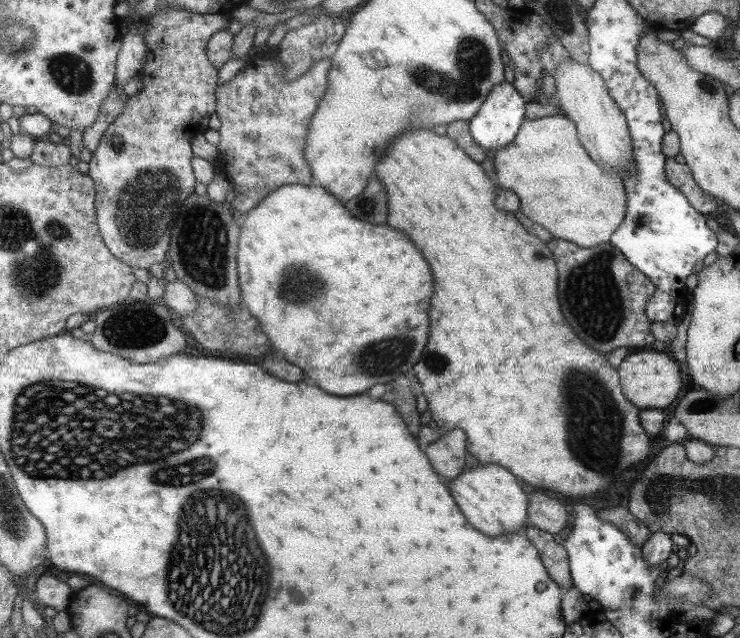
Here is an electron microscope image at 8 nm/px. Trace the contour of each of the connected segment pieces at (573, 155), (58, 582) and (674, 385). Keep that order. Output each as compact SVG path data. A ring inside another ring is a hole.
M564 114L528 119L520 127L519 134L512 143L502 150L496 150L494 166L500 187L516 193L520 198L522 212L536 224L552 232L556 238L570 240L582 248L592 248L608 243L616 228L626 218L627 191L623 178L614 169L605 173L602 166L592 160L587 149L583 147L575 121L564 118Z
M41 576L36 584L36 596L40 603L56 611L66 611L74 591L59 576Z
M664 352L630 353L619 365L619 370L625 396L639 408L664 409L689 386L687 377L680 371L679 362Z

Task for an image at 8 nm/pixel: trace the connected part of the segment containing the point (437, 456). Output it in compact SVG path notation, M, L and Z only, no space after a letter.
M456 428L452 432L443 433L438 441L426 447L428 456L432 456L432 464L436 464L436 472L448 478L456 478L466 470L466 454L468 440L464 430Z

